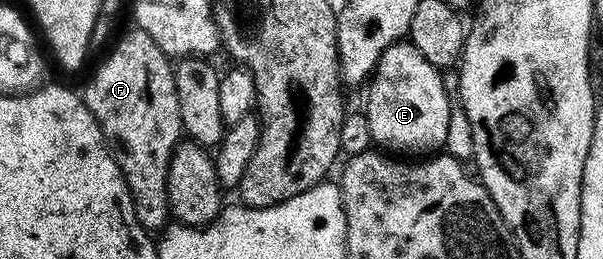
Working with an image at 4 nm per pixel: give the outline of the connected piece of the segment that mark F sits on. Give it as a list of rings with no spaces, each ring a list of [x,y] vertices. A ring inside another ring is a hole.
[[[137,26],[119,40],[119,45],[107,56],[107,61],[95,72],[91,80],[92,88],[82,89],[84,104],[90,107],[96,122],[103,130],[111,155],[119,162],[125,182],[131,191],[133,206],[141,226],[148,230],[162,229],[169,220],[167,207],[167,171],[169,158],[176,144],[180,143],[183,123],[181,110],[177,106],[177,90],[172,61],[160,50],[157,42],[149,38]]]

